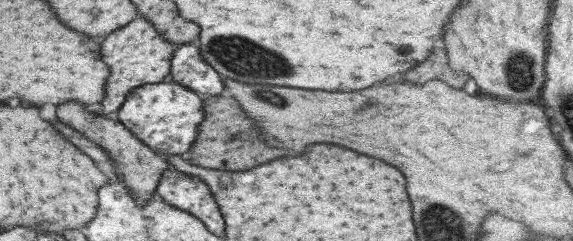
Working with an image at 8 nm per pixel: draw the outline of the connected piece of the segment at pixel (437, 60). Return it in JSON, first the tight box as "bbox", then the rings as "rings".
{"bbox":[403,47,461,87],"rings":[[[435,47],[423,63],[415,65],[409,73],[403,75],[403,81],[411,81],[411,83],[425,83],[429,79],[441,79],[451,87],[459,87],[461,83],[461,73],[449,69],[443,49]]]}

